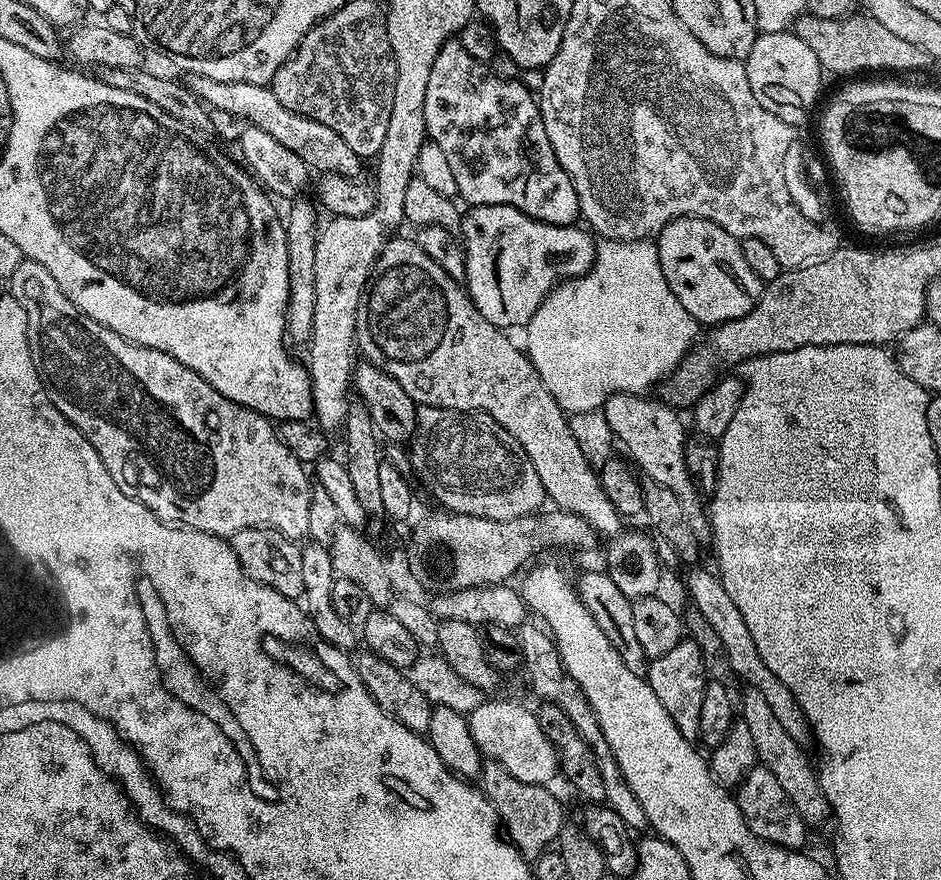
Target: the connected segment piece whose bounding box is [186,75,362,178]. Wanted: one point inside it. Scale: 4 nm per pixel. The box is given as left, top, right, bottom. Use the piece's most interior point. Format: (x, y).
(322, 150)

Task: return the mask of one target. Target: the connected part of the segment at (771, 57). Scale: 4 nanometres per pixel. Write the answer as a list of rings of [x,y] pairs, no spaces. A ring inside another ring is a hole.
[[[795,31],[760,32],[743,66],[746,78],[750,78],[750,90],[754,90],[754,98],[758,98],[758,102],[762,102],[770,114],[793,126],[807,122],[820,96],[822,69],[818,58],[814,58],[814,50],[810,50],[810,46],[806,46],[806,42],[802,42]]]

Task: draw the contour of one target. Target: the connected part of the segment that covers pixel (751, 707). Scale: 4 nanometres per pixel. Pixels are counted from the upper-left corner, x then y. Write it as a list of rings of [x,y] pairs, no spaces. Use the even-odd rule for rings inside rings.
[[[745,687],[743,691],[744,712],[742,712],[742,719],[746,722],[746,726],[750,726],[757,761],[763,768],[770,770],[770,774],[774,774],[774,778],[778,778],[782,790],[786,790],[786,794],[790,794],[790,802],[794,802],[798,814],[805,824],[815,826],[815,824],[822,823],[824,819],[827,821],[830,809],[822,794],[817,769],[814,767],[813,761],[811,764],[807,754],[804,753],[807,752],[805,745],[794,742],[794,738],[790,738],[790,734],[786,734],[785,728],[778,723],[774,710],[770,710],[766,698],[762,698],[762,694],[758,694],[758,690]]]

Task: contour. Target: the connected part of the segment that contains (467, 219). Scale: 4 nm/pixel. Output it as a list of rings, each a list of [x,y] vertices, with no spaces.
[[[477,204],[467,211],[459,231],[464,245],[463,283],[482,318],[497,328],[527,325],[558,282],[588,275],[596,261],[597,241],[583,227],[547,224],[501,204]]]

